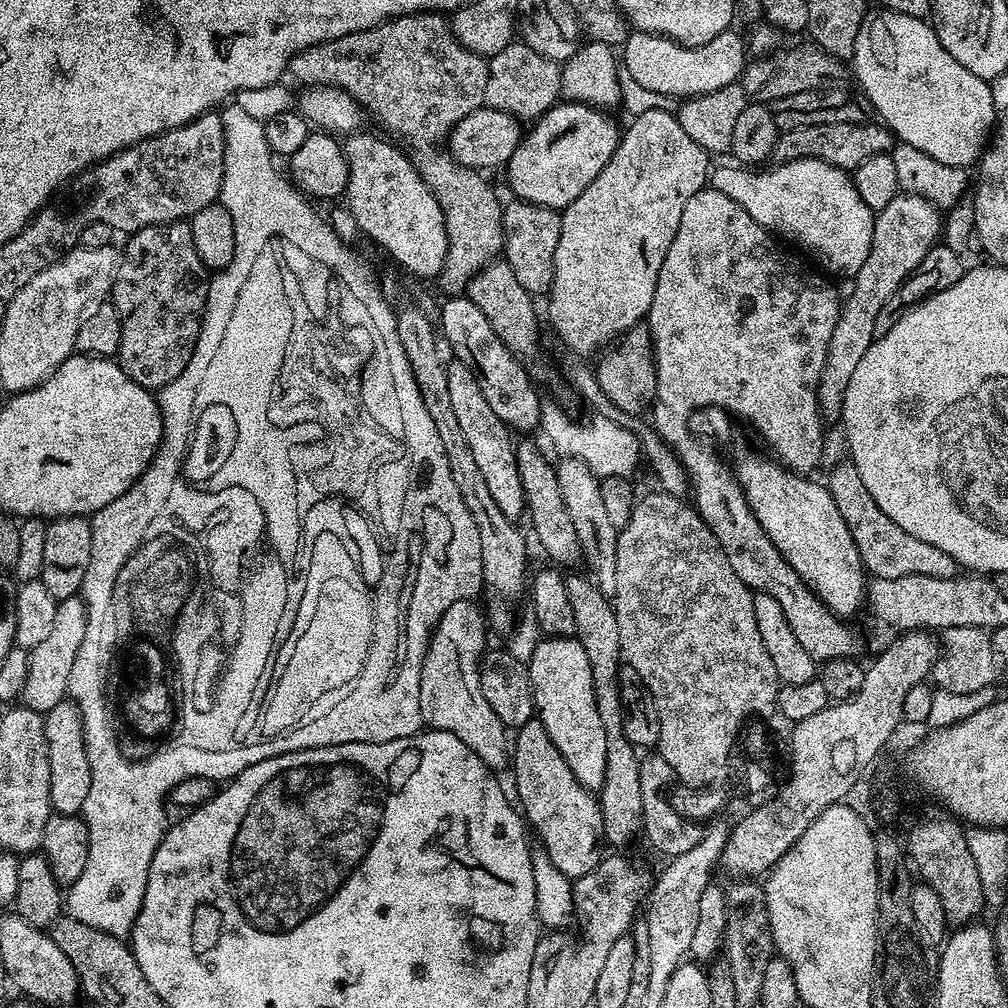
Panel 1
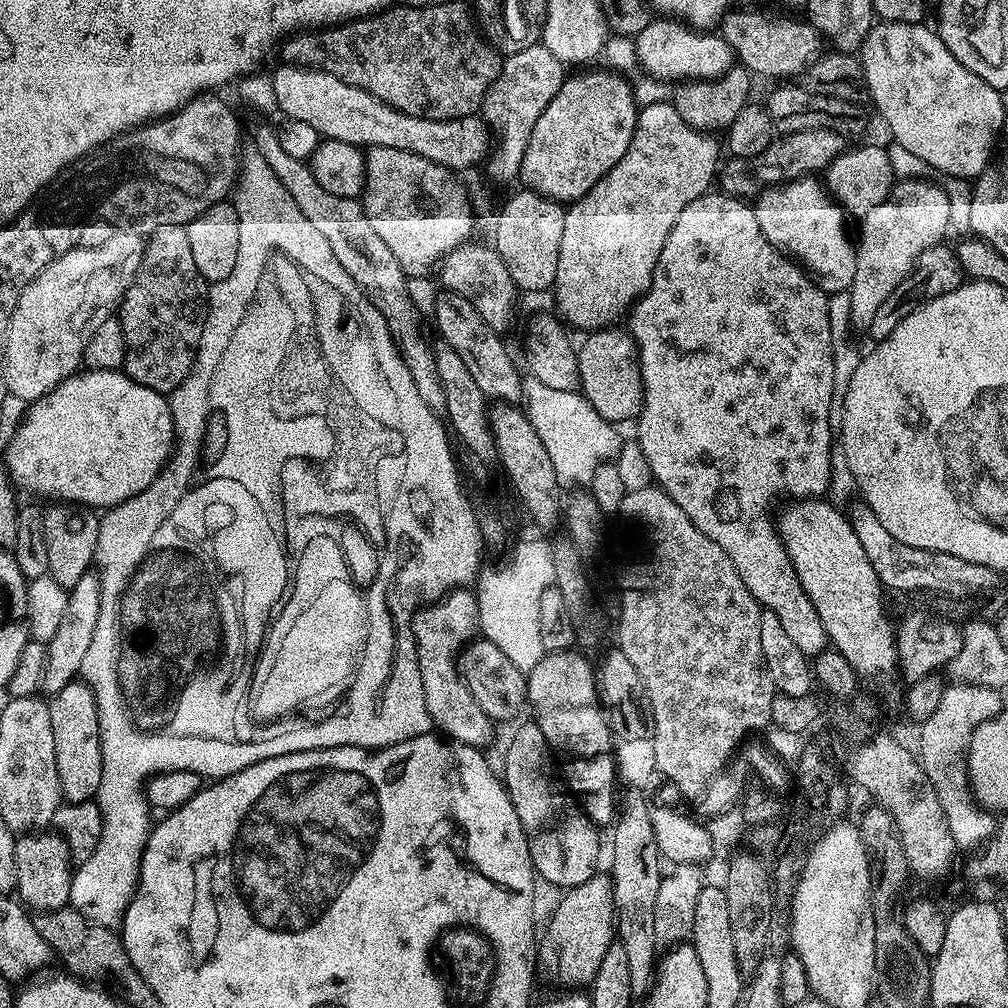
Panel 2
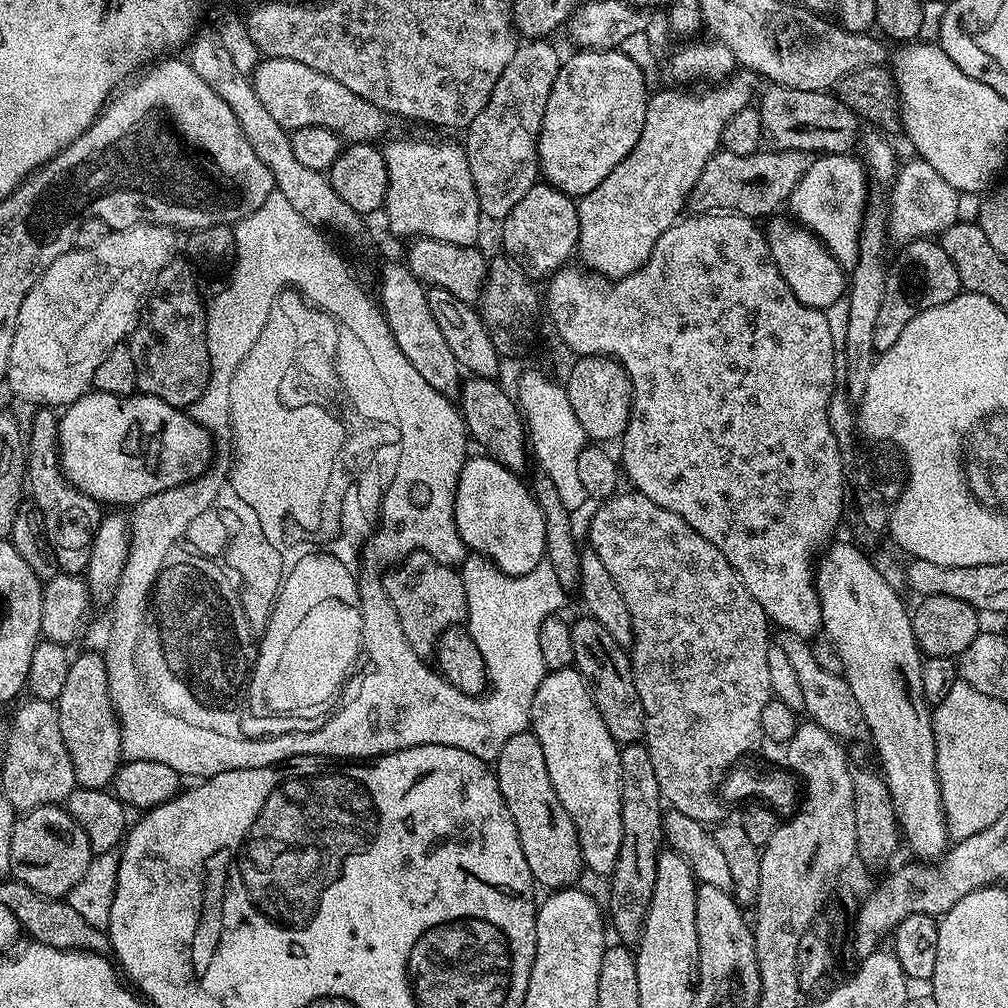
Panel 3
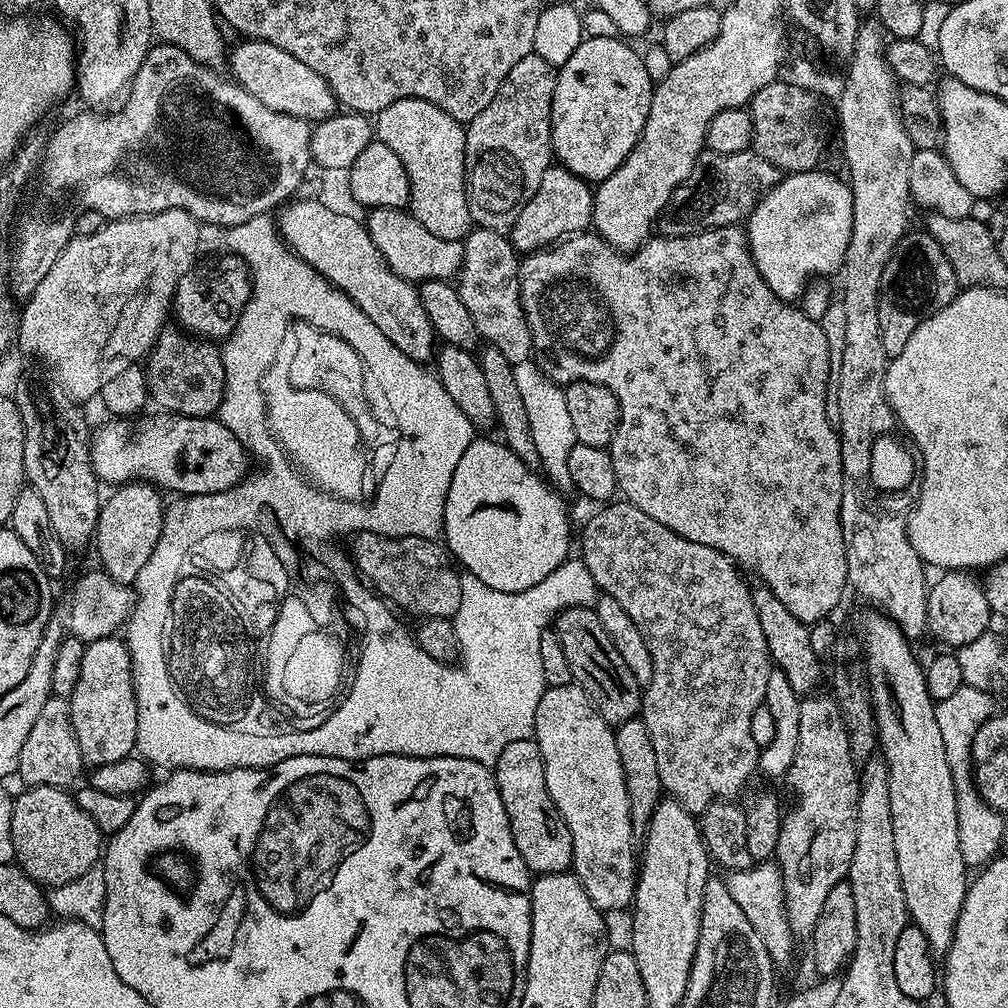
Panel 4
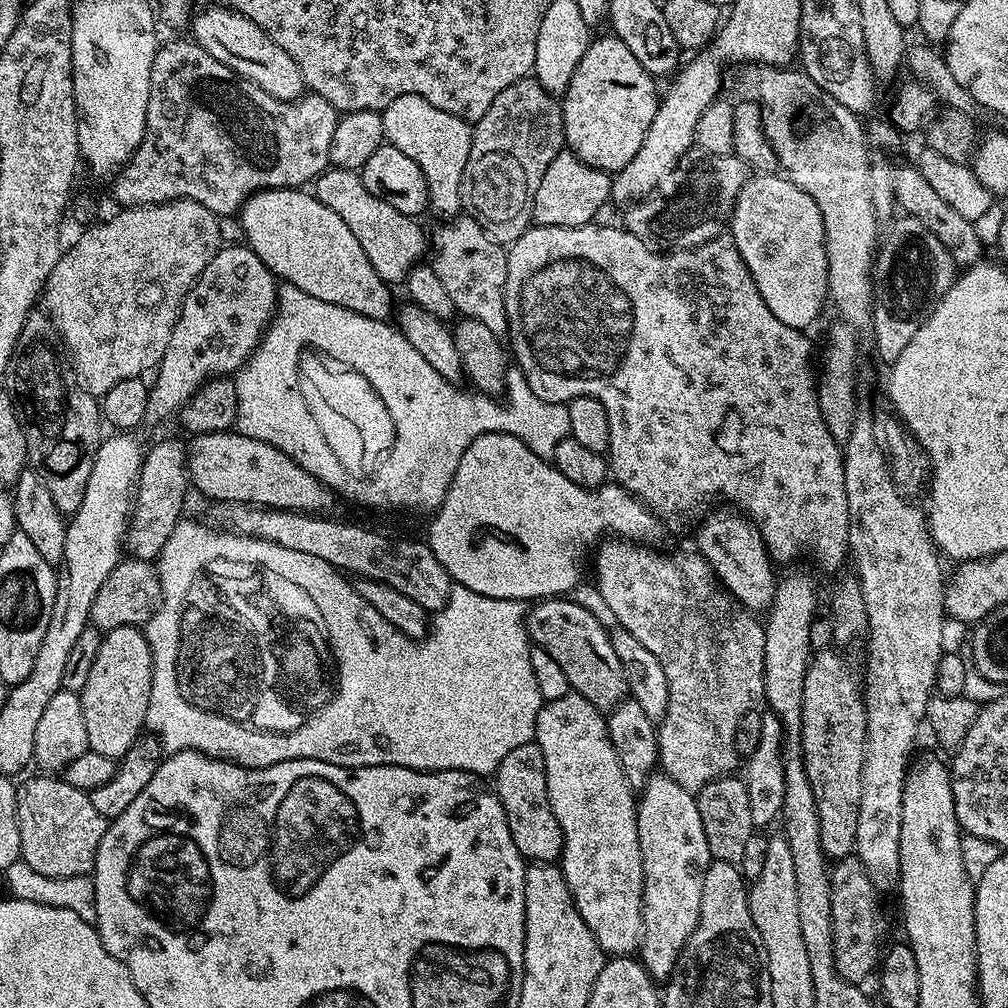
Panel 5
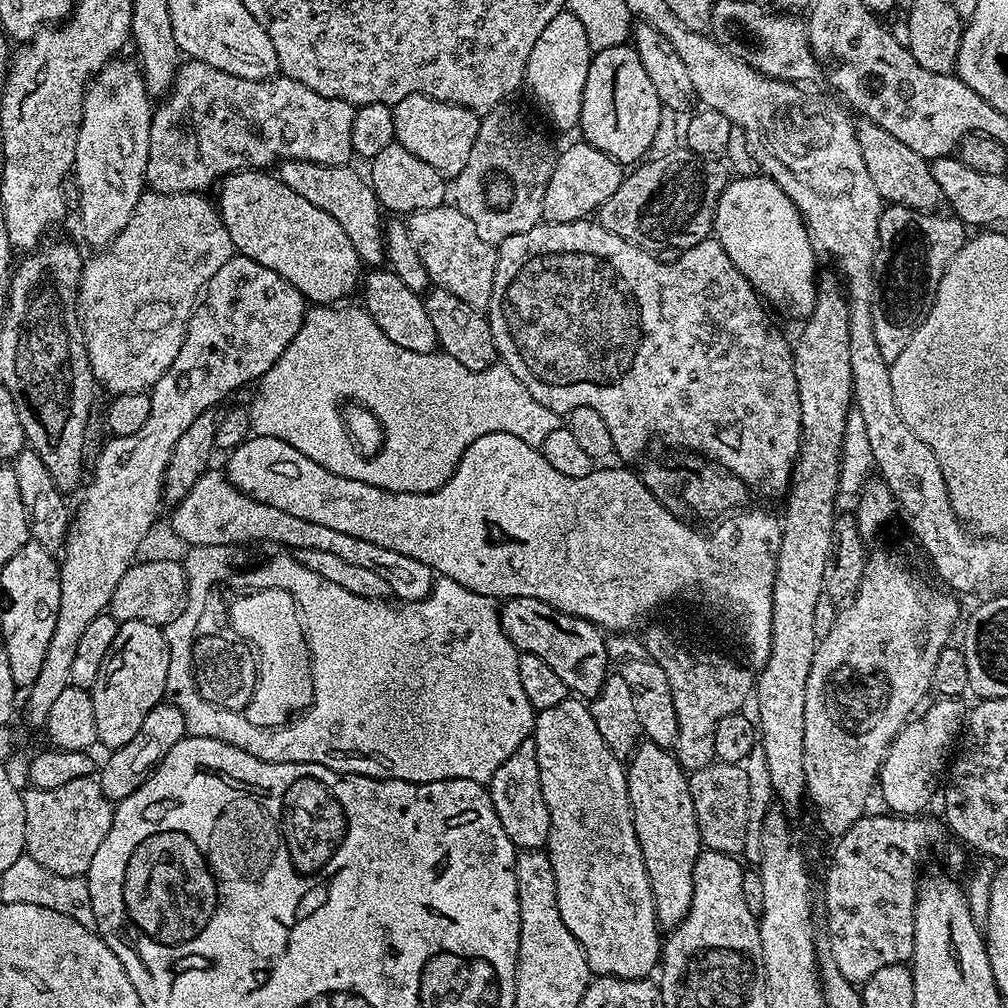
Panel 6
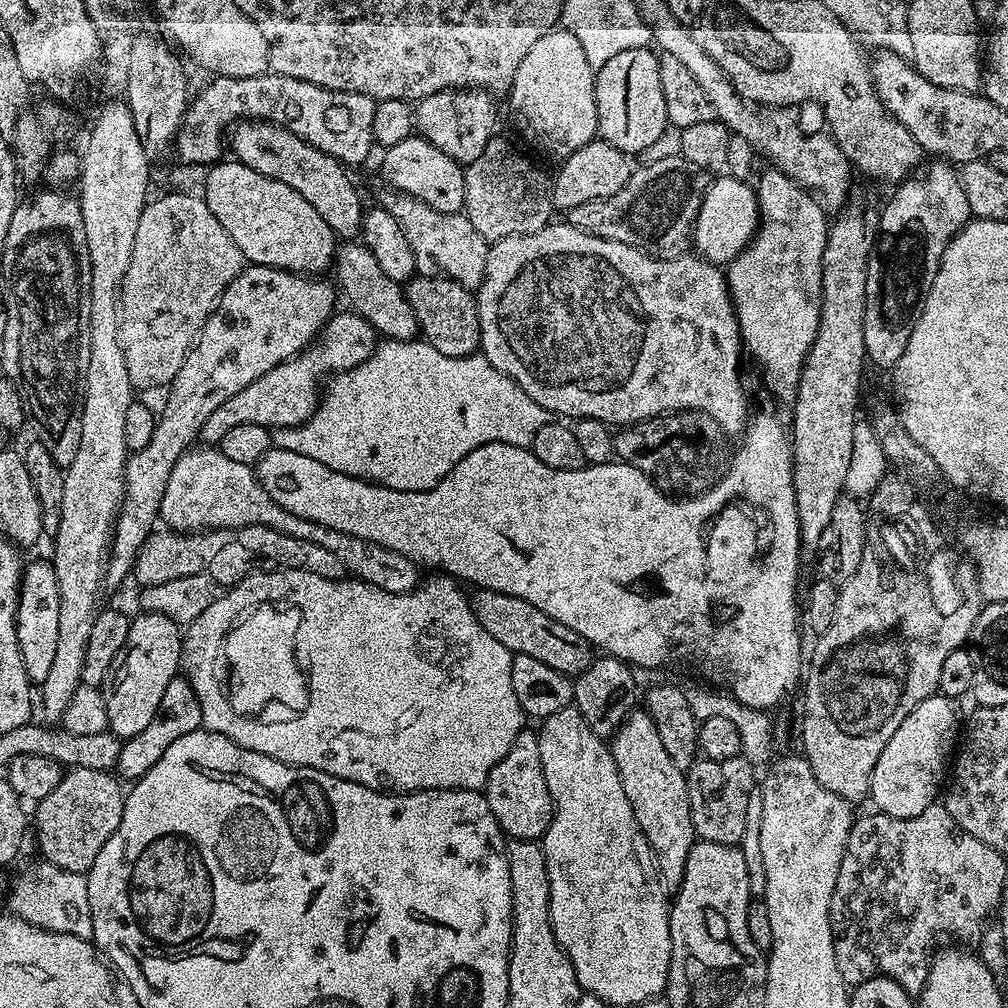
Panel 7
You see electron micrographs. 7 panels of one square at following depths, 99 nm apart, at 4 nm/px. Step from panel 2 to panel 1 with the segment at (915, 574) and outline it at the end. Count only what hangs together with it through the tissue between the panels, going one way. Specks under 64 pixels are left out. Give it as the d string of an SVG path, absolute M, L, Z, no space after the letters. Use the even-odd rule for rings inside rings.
M852 463L838 465L826 479L826 487L834 498L834 506L838 506L838 514L842 514L850 530L850 538L854 538L854 546L858 546L858 554L865 569L873 577L906 578L910 574L926 574L930 578L957 577L958 565L954 558L950 558L950 554L938 550L938 546L930 546L930 542L922 542L906 534L906 530L902 530L896 522L890 522L890 518L878 510L878 502L874 502L870 490L866 490Z

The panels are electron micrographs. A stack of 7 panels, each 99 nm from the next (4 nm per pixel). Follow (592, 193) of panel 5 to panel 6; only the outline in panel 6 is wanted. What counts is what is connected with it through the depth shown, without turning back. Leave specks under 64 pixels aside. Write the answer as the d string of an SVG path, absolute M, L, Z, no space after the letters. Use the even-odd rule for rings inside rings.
M583 142L570 145L561 156L559 153L555 157L552 165L550 182L546 182L546 198L542 198L543 219L550 224L589 219L618 190L625 175L625 169L610 154L602 154L602 150Z

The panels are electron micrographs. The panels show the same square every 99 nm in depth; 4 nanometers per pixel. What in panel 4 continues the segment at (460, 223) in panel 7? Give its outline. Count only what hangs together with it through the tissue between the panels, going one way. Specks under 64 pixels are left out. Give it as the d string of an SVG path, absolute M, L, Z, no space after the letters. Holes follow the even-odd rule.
M476 226L468 233L463 245L464 261L460 267L458 291L466 310L470 310L470 318L474 318L477 337L485 345L502 350L506 362L510 362L513 366L533 359L532 335L530 334L530 326L526 322L526 314L520 297L521 257L518 255L511 239L505 233Z

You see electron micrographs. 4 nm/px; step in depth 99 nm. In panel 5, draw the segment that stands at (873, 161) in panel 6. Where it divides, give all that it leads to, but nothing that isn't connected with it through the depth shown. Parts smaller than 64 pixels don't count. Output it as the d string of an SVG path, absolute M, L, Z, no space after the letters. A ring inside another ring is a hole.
M904 164L897 170L896 180L894 179L894 200L903 215L918 218L918 222L922 222L922 226L926 226L926 230L930 230L930 234L934 234L934 238L938 238L938 242L942 242L942 246L950 250L950 258L957 269L967 270L972 265L981 263L983 256L980 255L986 252L986 245L978 238L975 223L962 218L962 214L958 214L958 210L950 206L950 202L944 201L930 186L930 182L922 178L919 167L912 165L911 168L910 165Z

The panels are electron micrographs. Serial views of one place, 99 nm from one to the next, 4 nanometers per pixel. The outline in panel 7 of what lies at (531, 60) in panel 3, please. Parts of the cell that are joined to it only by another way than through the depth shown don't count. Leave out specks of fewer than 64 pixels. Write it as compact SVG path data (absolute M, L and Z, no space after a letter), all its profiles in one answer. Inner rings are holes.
M494 138L475 162L464 168L464 215L474 222L482 238L495 242L502 238L534 234L553 219L550 176L532 160L527 160L508 140Z

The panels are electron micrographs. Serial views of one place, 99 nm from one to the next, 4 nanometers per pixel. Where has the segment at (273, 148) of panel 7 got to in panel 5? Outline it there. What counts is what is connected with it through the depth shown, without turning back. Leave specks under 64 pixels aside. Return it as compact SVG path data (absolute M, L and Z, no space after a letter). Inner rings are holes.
M329 167L328 171L316 177L314 194L318 202L330 206L330 210L346 222L347 228L362 245L366 258L370 258L370 266L374 266L378 278L385 280L389 286L403 285L408 271L425 259L430 248L430 236L420 229L421 221L402 214L402 210L394 210L394 206L390 206L390 202L382 202L382 198L374 198L374 194L370 194L360 181L359 171Z

